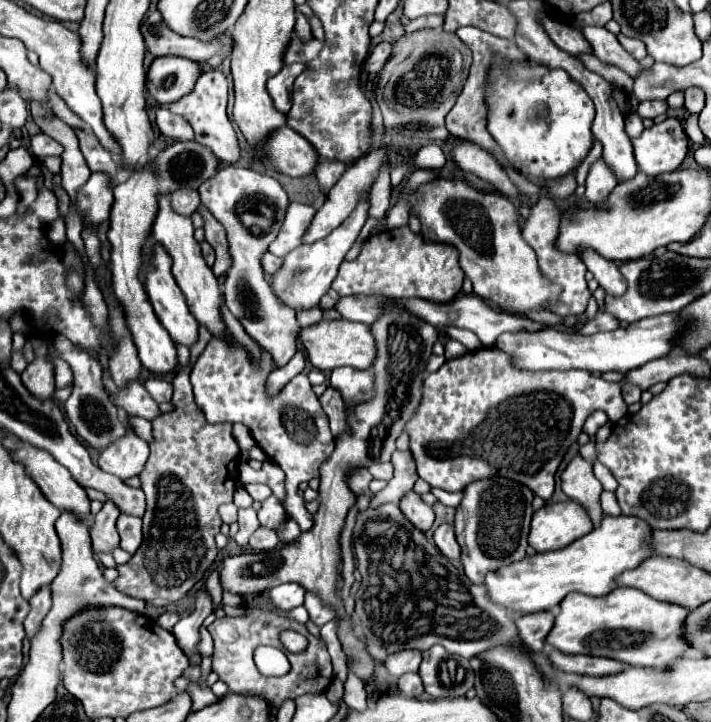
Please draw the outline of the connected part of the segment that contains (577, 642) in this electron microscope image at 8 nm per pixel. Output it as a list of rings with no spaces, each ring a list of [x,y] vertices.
[[[622,586],[614,590],[614,594],[608,594],[606,598],[590,598],[584,594],[568,594],[560,602],[560,614],[556,616],[556,624],[552,632],[548,634],[546,642],[554,648],[558,648],[564,654],[588,654],[588,656],[604,656],[618,660],[628,666],[642,666],[642,668],[668,668],[674,660],[682,658],[684,652],[690,648],[690,644],[684,638],[684,622],[690,610],[678,604],[660,602],[648,594],[644,594],[638,588]]]

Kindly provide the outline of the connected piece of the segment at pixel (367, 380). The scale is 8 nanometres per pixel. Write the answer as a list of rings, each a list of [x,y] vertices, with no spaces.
[[[334,368],[330,372],[330,386],[342,394],[344,404],[348,408],[354,408],[354,406],[374,398],[376,376],[374,376],[374,370]]]

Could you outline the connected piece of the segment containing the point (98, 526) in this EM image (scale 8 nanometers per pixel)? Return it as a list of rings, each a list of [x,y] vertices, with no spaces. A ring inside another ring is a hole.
[[[108,500],[108,502],[104,502],[102,510],[94,516],[94,522],[90,526],[94,552],[112,552],[120,544],[118,532],[116,532],[118,514],[120,514],[120,510]]]

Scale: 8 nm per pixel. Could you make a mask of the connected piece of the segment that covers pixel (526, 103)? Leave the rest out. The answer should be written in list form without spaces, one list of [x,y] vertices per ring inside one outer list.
[[[496,60],[496,66],[490,70],[486,102],[490,108],[488,130],[504,150],[512,168],[520,174],[560,178],[562,174],[576,170],[592,148],[594,138],[590,134],[590,126],[594,120],[594,102],[580,86],[570,82],[570,76],[564,70],[542,70],[542,66],[534,66],[534,62],[514,64],[506,60]]]

